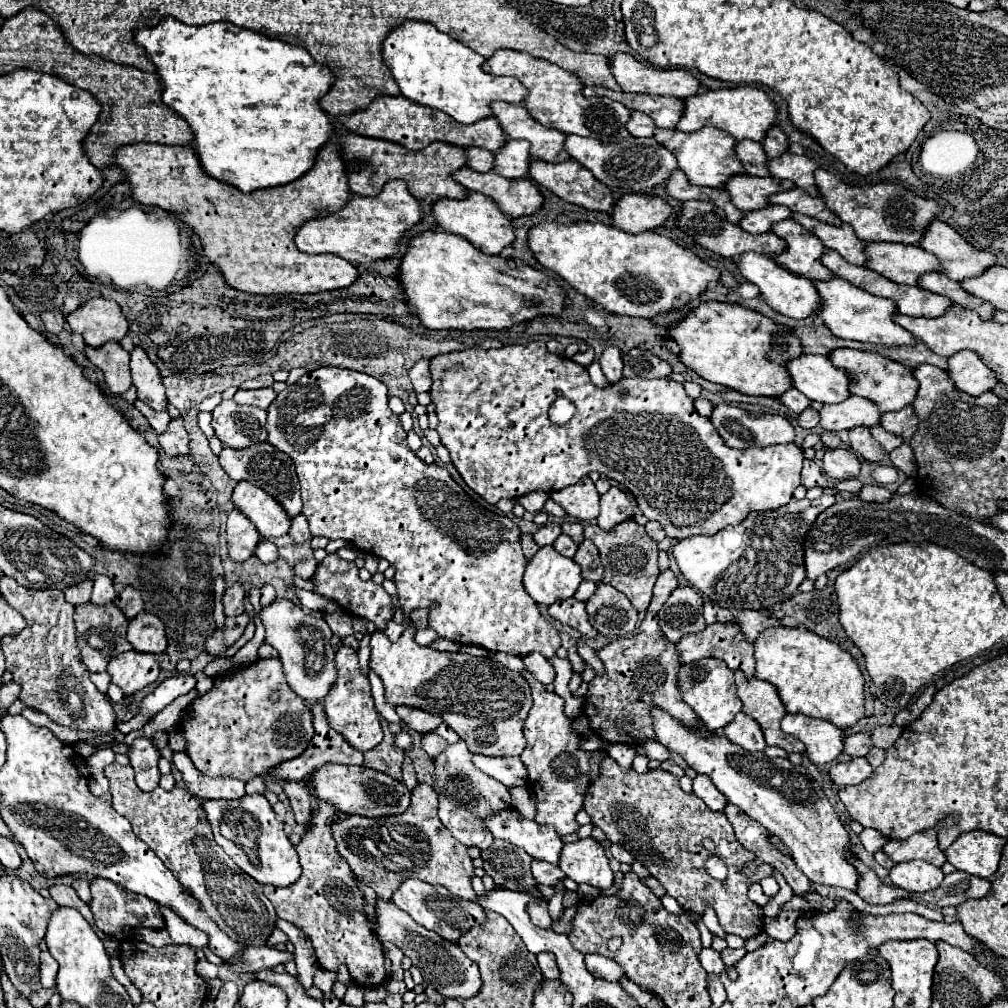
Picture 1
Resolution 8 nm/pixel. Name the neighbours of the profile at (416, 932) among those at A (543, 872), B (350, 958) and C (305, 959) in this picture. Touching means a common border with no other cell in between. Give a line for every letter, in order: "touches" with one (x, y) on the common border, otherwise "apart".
A: apart
B: touches (378, 937)
C: apart

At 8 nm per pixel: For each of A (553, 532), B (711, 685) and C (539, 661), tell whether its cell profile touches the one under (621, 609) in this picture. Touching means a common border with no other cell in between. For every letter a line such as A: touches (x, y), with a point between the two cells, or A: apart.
A: apart
B: apart
C: apart

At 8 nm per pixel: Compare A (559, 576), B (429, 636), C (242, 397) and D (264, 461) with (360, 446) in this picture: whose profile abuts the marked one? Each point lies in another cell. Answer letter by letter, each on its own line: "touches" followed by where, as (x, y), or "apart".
A: touches (524, 587)
B: touches (434, 629)
C: touches (272, 402)
D: touches (294, 468)

